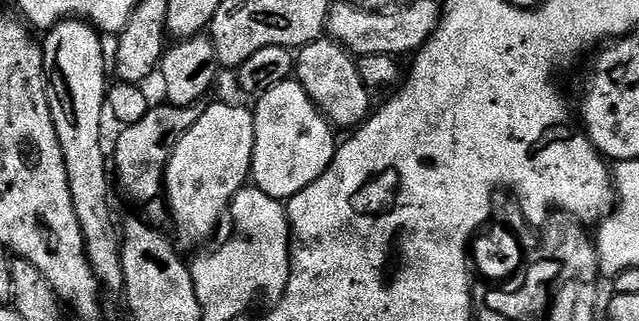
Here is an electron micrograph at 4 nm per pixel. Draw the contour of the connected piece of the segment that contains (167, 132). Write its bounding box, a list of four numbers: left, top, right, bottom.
[114,106,204,205]

